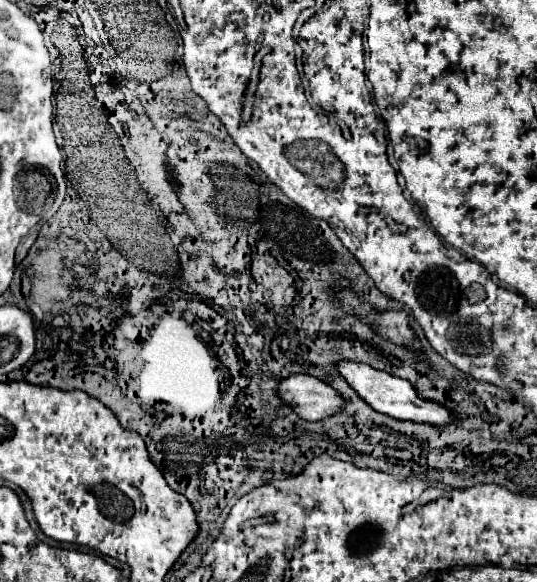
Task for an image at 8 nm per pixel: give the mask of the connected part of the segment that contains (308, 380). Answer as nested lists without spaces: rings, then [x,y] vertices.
[[[291,375],[279,383],[279,397],[305,421],[323,421],[345,407],[345,397],[311,375]]]

